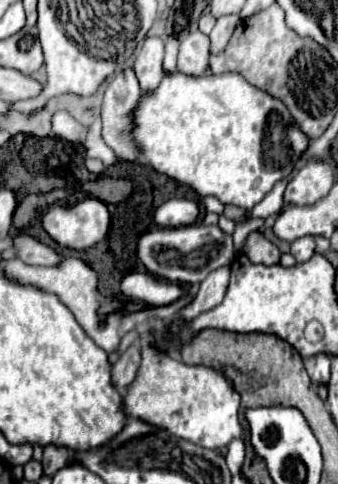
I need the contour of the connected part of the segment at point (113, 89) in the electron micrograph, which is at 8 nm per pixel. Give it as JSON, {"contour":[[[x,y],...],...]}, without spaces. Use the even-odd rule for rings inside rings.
{"contour":[[[132,68],[120,70],[104,92],[102,138],[120,160],[138,160],[138,152],[134,152],[134,144],[130,144],[130,128],[126,128],[126,112],[134,108],[134,100],[138,100],[138,96],[140,86]]]}

